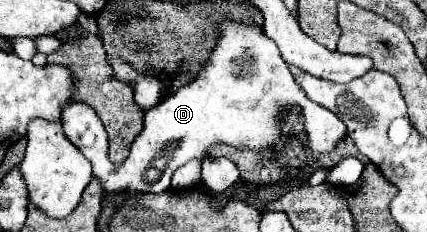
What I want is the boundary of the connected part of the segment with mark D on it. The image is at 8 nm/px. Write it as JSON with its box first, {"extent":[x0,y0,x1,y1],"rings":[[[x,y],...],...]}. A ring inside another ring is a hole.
{"extent":[61,20,347,196],"rings":[[[229,20],[229,22],[219,24],[219,30],[221,30],[221,38],[217,40],[217,46],[213,48],[201,74],[193,82],[179,88],[175,94],[161,100],[157,106],[153,106],[145,114],[145,128],[135,138],[133,148],[131,148],[131,156],[123,164],[112,164],[109,160],[106,148],[108,147],[107,132],[91,106],[87,106],[83,102],[73,102],[63,110],[63,118],[61,118],[63,132],[81,150],[81,154],[93,164],[93,176],[101,182],[103,194],[117,196],[127,190],[129,192],[165,192],[165,190],[169,190],[171,176],[179,166],[183,166],[185,162],[189,162],[193,158],[199,158],[199,160],[205,158],[205,150],[217,142],[225,142],[235,148],[249,148],[255,152],[265,150],[265,148],[273,146],[279,138],[281,110],[285,106],[293,106],[293,104],[301,106],[301,110],[303,110],[303,126],[307,132],[307,146],[313,152],[329,152],[337,146],[339,140],[343,140],[343,136],[347,134],[345,124],[337,118],[337,114],[319,106],[317,102],[311,102],[303,94],[303,90],[295,82],[291,70],[287,68],[285,60],[281,58],[279,48],[275,46],[275,42],[271,38],[265,36],[265,32],[261,28],[245,26],[245,24]]]}

